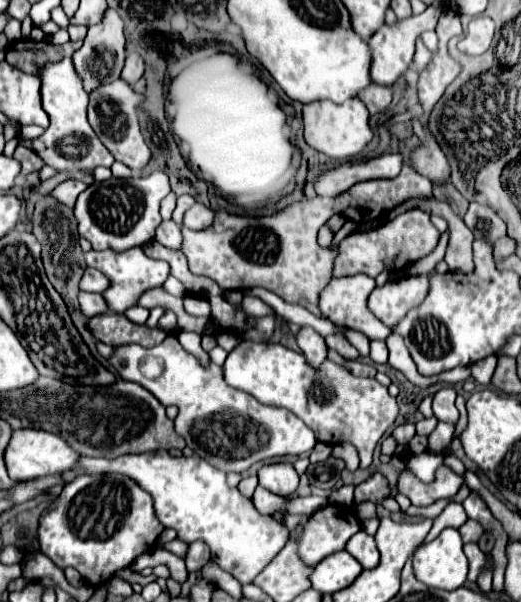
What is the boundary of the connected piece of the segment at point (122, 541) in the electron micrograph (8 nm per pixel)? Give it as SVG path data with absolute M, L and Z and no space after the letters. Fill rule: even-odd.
M89 474L65 484L49 512L39 518L41 552L59 568L73 566L91 586L105 584L113 572L127 568L155 544L163 524L157 520L153 500L143 488L123 474Z

